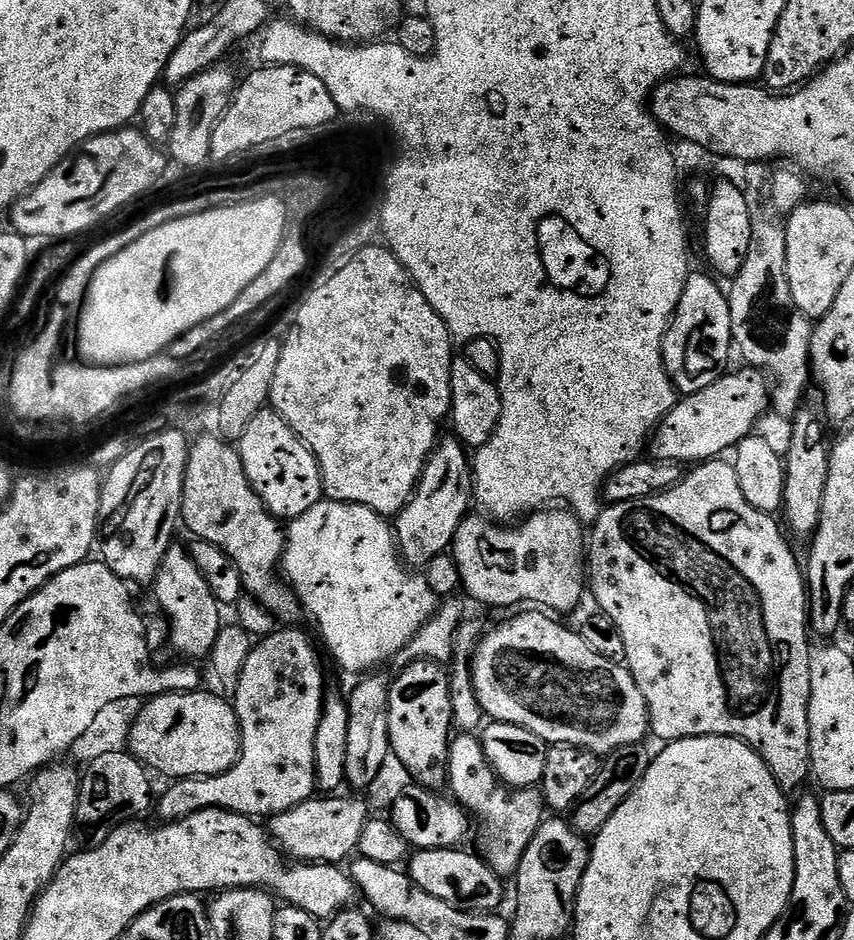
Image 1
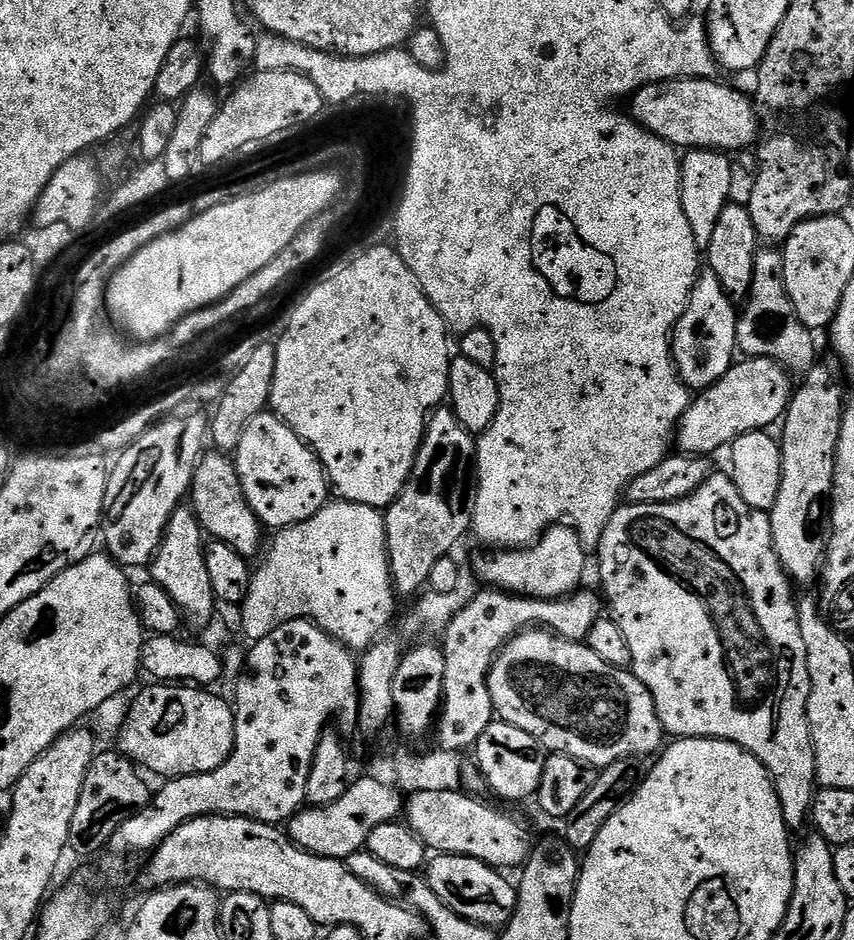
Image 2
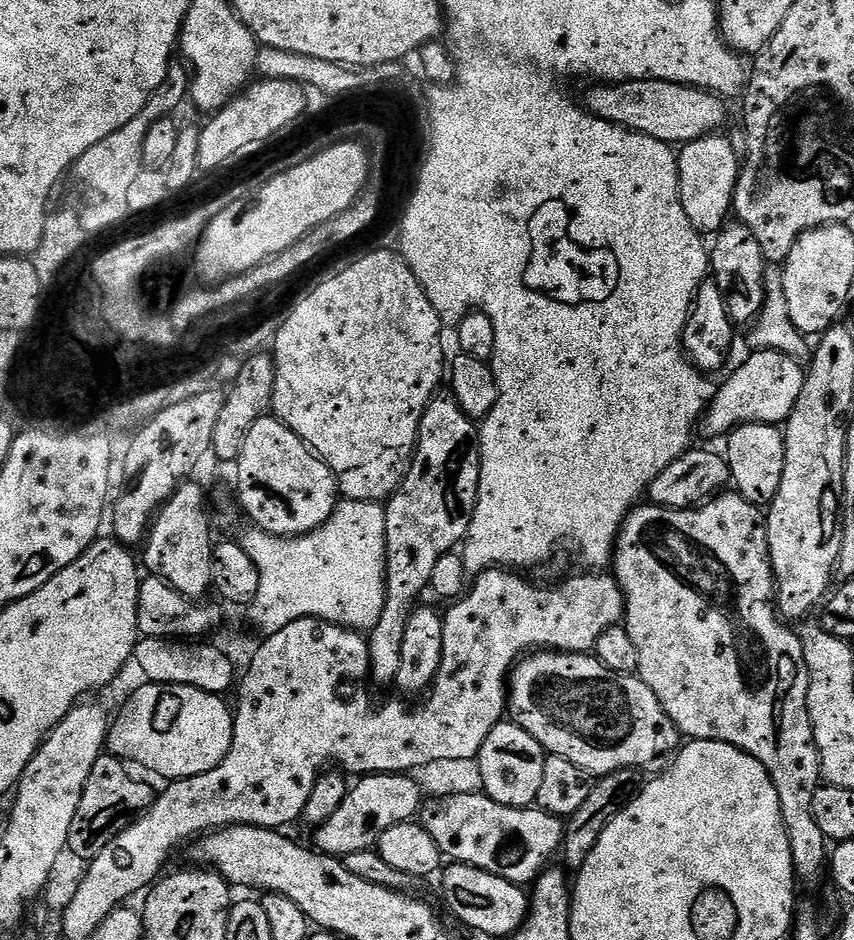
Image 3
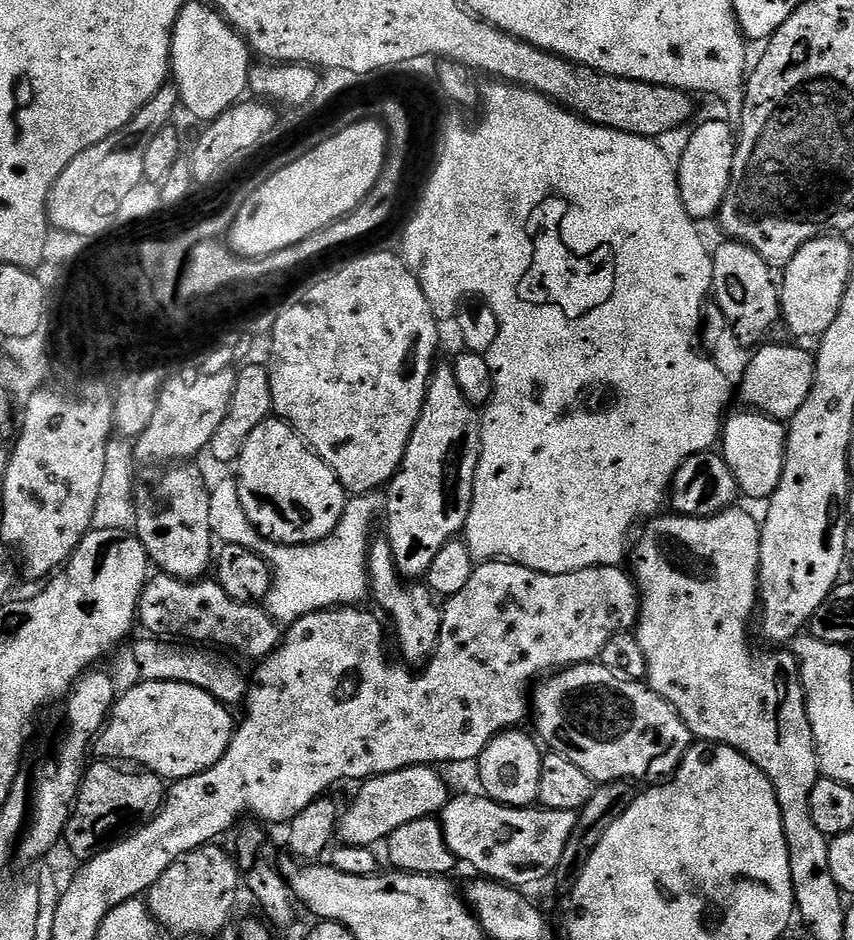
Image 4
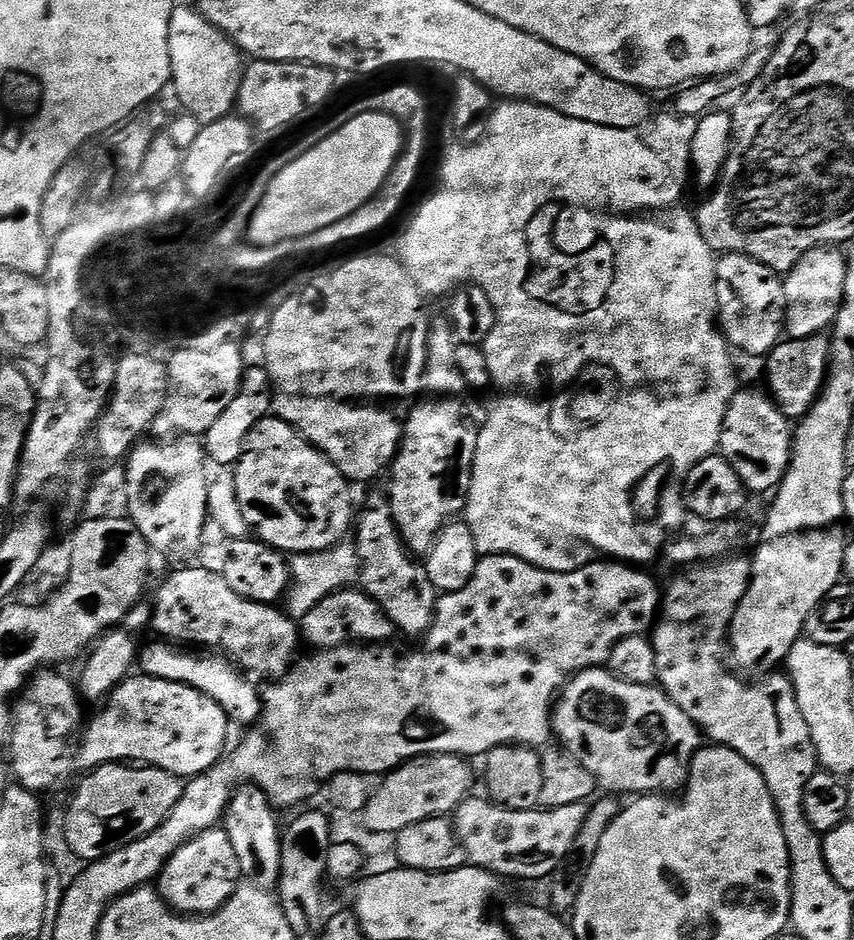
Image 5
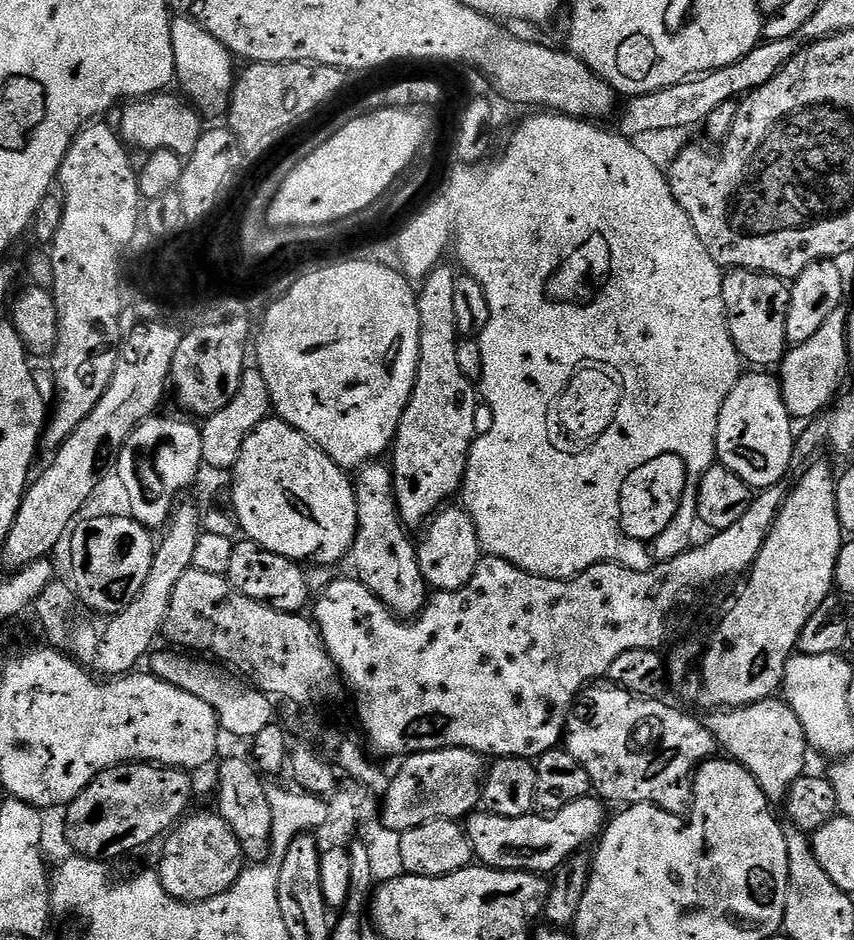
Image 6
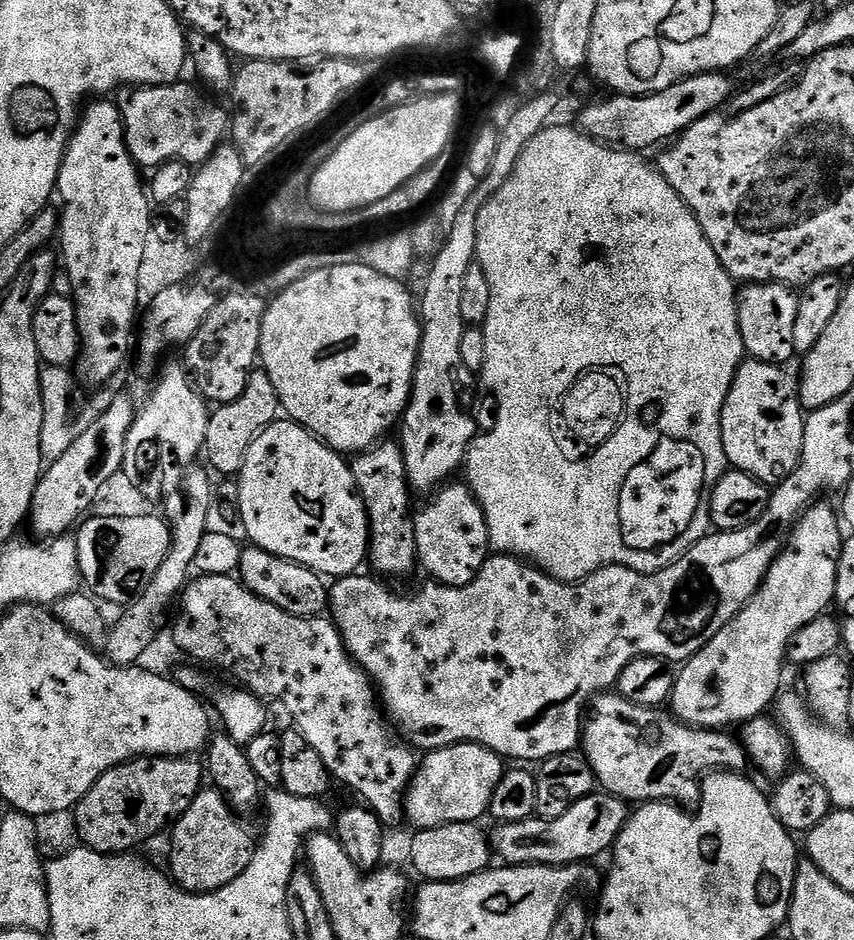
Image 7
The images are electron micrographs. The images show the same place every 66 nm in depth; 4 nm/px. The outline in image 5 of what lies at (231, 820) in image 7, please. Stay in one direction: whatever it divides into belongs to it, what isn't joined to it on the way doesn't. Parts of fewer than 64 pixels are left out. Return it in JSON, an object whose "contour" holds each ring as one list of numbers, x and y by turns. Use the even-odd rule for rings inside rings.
{"contour":[[217,826,198,834,168,859,158,877,158,891,161,900,172,909,181,914,207,914,216,912,236,892,242,877,238,866,238,856,234,854,234,846,230,838,224,833,223,827]]}

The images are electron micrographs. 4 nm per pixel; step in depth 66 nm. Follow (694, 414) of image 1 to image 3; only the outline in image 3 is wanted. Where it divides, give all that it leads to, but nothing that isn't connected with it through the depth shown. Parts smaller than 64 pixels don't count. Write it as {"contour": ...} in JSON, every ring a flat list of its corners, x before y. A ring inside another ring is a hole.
{"contour":[[772,349,753,351,732,372,732,377,717,387,708,403,708,410,702,417,702,432,708,436,727,437,728,433,744,424,783,425,794,410,794,402,798,402,798,394,802,394,805,365,799,359]]}

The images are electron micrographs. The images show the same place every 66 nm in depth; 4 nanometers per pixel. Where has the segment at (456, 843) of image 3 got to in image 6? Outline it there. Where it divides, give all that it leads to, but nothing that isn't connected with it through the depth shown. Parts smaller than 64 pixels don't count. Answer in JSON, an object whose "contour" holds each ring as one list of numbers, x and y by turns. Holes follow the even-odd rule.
{"contour":[[589,794,578,798,578,802,570,802,570,806,566,806,561,812,551,814,529,814,518,818,502,818,495,816,493,812,477,810,466,820,468,841,472,844,475,859,485,868,500,868,503,872,551,874,573,852,579,852,588,846,584,844,590,843,589,845,591,845,603,833,606,827,606,815,604,816,603,807,605,808,605,805,595,795]]}

